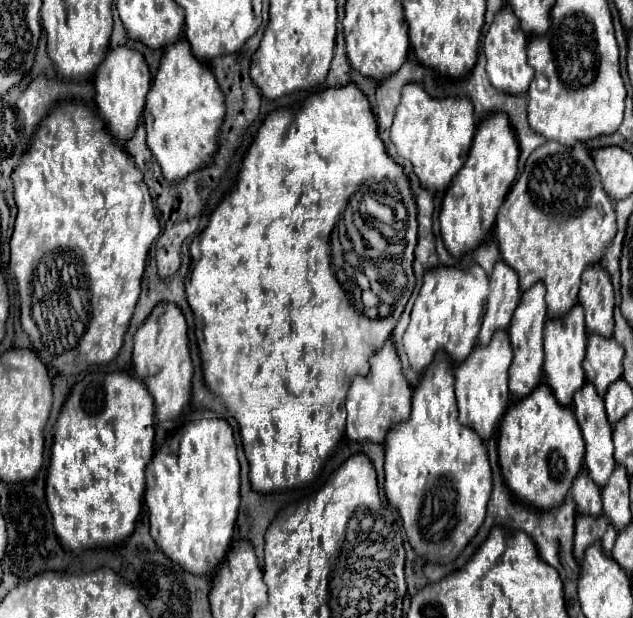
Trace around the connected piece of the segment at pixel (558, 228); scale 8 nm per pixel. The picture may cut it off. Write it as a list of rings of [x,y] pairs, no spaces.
[[[545,142],[539,146],[525,162],[521,176],[507,194],[505,204],[499,210],[495,224],[495,238],[499,240],[499,250],[503,260],[519,274],[519,284],[523,290],[531,288],[535,282],[547,286],[547,318],[557,320],[567,314],[571,306],[577,304],[577,292],[581,286],[581,274],[587,266],[597,264],[607,250],[607,244],[615,238],[615,208],[601,192],[599,172],[593,164],[589,150],[583,144],[573,148]]]

